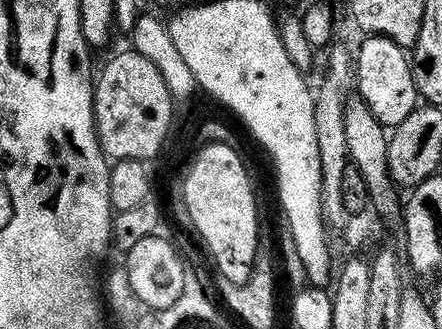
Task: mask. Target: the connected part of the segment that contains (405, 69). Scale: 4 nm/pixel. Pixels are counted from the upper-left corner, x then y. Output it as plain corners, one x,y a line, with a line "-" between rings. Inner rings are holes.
369,35
361,40
360,48
355,48
354,51
355,90
358,98
370,109
370,113
374,113
376,120
385,129
393,129
418,104
409,52
381,35

